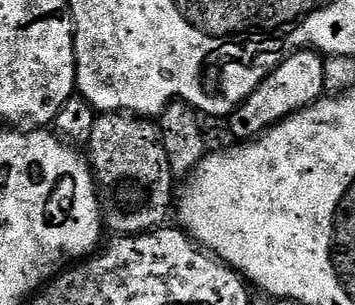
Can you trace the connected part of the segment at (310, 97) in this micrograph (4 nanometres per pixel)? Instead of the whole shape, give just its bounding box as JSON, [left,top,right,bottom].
[228,50,326,141]

